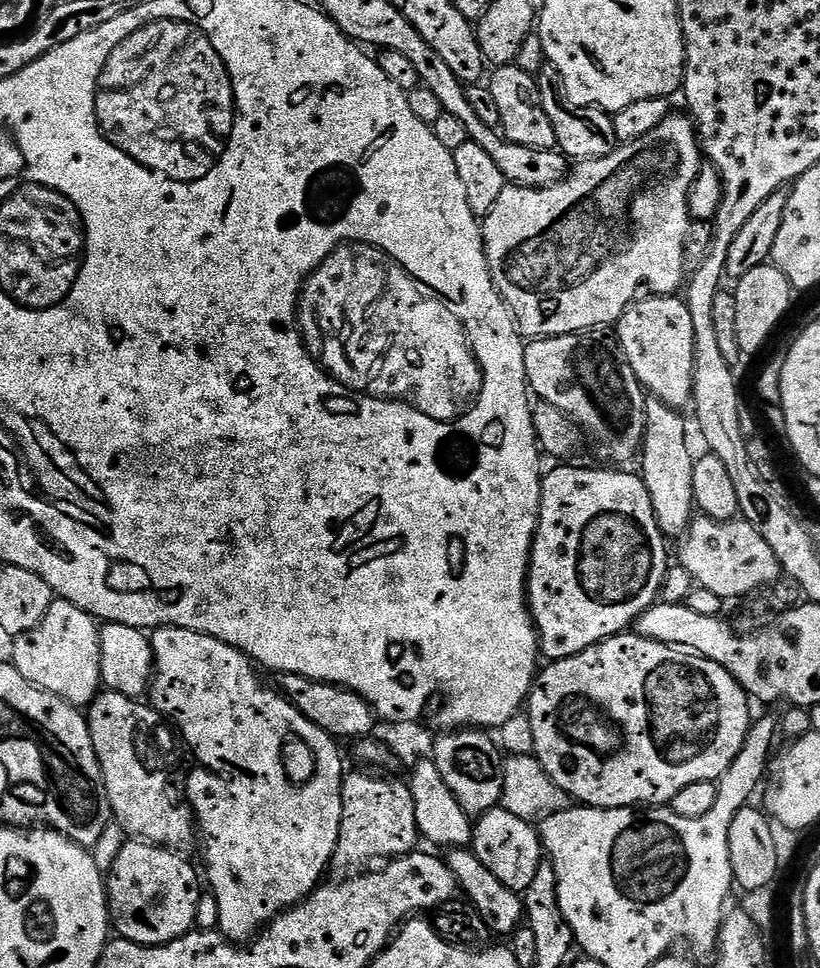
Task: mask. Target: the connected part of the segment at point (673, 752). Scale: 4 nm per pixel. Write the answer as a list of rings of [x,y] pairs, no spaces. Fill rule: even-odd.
[[[621,634],[618,636],[612,636],[609,640],[602,640],[592,648],[582,650],[582,654],[574,654],[570,658],[565,660],[557,660],[547,665],[549,668],[543,669],[542,675],[537,679],[534,685],[534,691],[527,701],[526,712],[530,717],[533,724],[538,726],[538,744],[542,749],[544,748],[544,756],[542,755],[542,763],[544,769],[548,771],[556,782],[564,790],[568,792],[569,797],[572,797],[575,801],[578,801],[581,805],[590,808],[635,808],[637,806],[664,806],[678,794],[678,790],[686,790],[686,786],[690,786],[694,782],[699,780],[711,780],[713,782],[719,781],[729,770],[732,769],[732,763],[734,758],[738,758],[738,754],[742,750],[744,743],[748,738],[748,731],[754,723],[754,715],[752,716],[753,705],[750,703],[750,697],[745,692],[744,687],[733,678],[722,666],[718,666],[718,662],[714,662],[710,658],[706,658],[702,654],[698,654],[698,650],[694,650],[690,646],[674,646],[673,644],[663,644],[662,642],[654,642],[650,638],[639,634]]]

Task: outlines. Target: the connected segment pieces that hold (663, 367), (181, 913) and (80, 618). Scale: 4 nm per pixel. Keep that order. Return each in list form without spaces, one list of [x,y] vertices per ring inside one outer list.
[[[679,295],[637,299],[618,321],[618,339],[628,364],[649,393],[677,410],[691,405],[696,385],[696,334],[694,318]]]
[[[128,842],[119,849],[119,852],[112,876],[110,872],[110,879],[107,881],[110,916],[114,921],[115,931],[117,928],[120,931],[117,933],[131,944],[159,946],[183,940],[197,927],[196,919],[200,916],[200,899],[204,896],[203,890],[200,889],[201,873],[199,876],[195,866],[186,857],[180,856],[184,854],[159,844]]]
[[[53,599],[46,618],[42,618],[42,622],[38,627],[26,634],[15,637],[11,641],[12,656],[10,656],[10,663],[16,667],[18,674],[22,674],[22,678],[26,678],[26,682],[30,682],[34,686],[62,698],[66,703],[77,706],[91,705],[92,701],[102,691],[100,629],[101,625],[89,612],[83,612],[78,606],[71,604],[69,600]]]

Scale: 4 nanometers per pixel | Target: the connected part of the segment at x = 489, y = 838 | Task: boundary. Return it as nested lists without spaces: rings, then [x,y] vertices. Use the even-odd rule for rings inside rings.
[[[503,806],[492,808],[491,811],[479,817],[474,828],[474,851],[480,860],[493,874],[513,892],[527,893],[529,886],[540,870],[540,865],[545,863],[546,849],[540,839],[539,831],[529,821],[518,818],[518,814],[510,814]]]

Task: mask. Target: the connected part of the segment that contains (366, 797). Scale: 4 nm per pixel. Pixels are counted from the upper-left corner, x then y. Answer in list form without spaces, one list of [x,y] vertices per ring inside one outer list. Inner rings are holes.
[[[387,775],[352,776],[343,781],[344,834],[340,837],[339,855],[372,860],[375,856],[399,858],[417,851],[422,833],[412,789],[400,780],[387,780]]]

